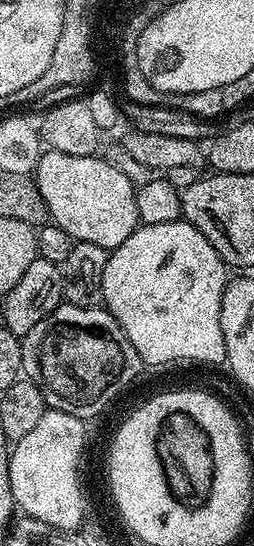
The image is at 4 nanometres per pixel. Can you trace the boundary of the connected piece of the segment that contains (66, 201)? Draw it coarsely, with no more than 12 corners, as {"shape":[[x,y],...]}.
{"shape":[[49,150],[37,164],[52,223],[117,248],[137,188],[108,159]]}

